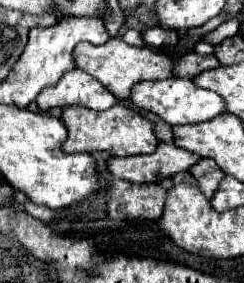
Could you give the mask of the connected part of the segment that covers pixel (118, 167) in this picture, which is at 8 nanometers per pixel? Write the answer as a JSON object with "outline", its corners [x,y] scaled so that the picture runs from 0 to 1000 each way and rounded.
{"outline":[[[656,505],[615,548],[533,548],[533,555],[451,555],[443,597],[467,625],[533,647],[648,647],[738,604],[770,604],[820,555],[746,519]]]}

